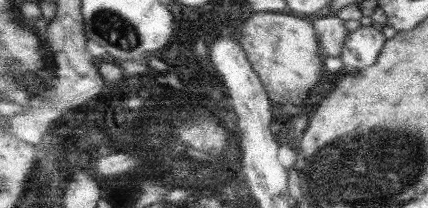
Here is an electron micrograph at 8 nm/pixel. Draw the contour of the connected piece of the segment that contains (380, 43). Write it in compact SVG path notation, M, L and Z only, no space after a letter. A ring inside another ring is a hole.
M363 25L347 36L340 59L349 71L371 67L378 60L387 40L382 31Z

